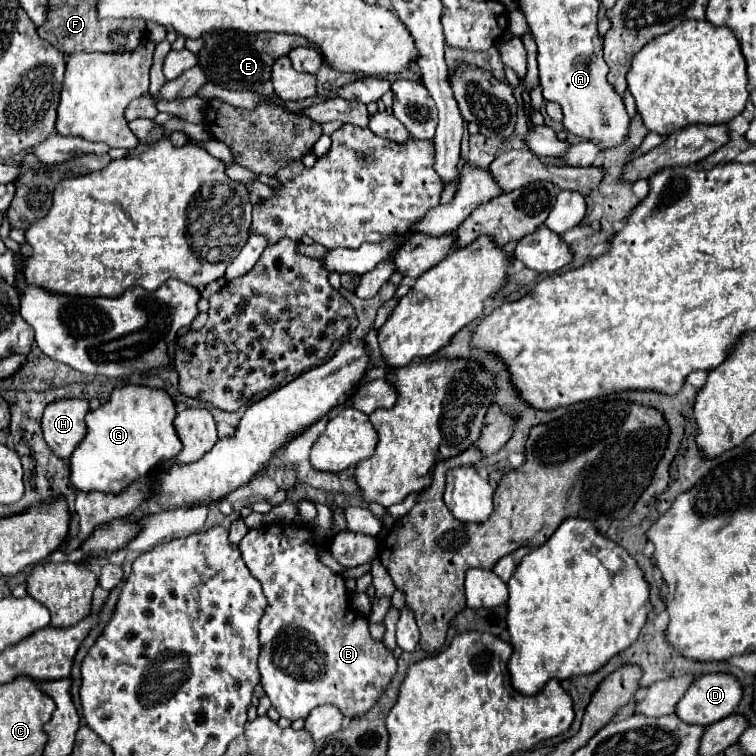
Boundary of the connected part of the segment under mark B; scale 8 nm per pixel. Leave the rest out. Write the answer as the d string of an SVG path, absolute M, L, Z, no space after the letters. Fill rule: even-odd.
M263 524L257 530L249 530L243 542L237 544L247 568L261 582L267 600L259 622L261 686L279 716L289 720L307 718L309 712L321 704L335 704L343 716L363 716L379 700L397 668L393 654L379 640L371 638L369 620L349 608L343 578L321 564L319 554L325 548L323 542L325 540L319 540L309 526Z

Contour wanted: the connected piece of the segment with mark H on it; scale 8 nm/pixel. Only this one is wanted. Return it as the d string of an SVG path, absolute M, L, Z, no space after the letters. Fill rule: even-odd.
M57 400L47 406L41 418L41 428L47 446L55 456L67 460L75 446L85 438L87 400Z

